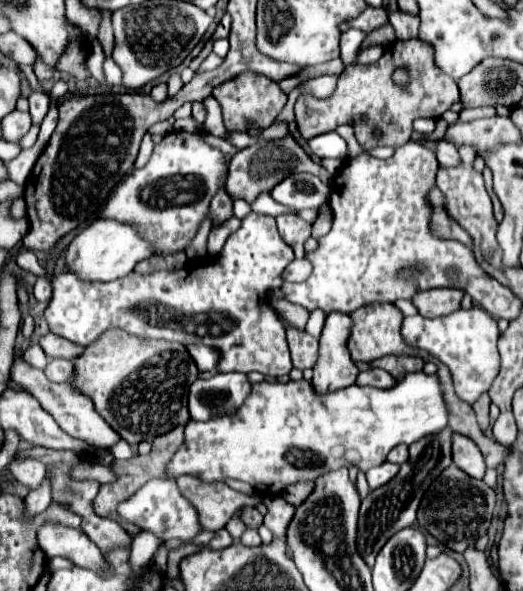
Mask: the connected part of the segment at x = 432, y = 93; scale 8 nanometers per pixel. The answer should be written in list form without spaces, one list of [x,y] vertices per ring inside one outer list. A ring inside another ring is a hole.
[[[396,40],[390,44],[382,58],[374,64],[350,64],[338,76],[336,90],[328,98],[314,98],[310,92],[302,92],[296,100],[296,124],[300,134],[308,140],[318,134],[336,130],[340,124],[348,124],[360,116],[368,118],[368,124],[362,122],[356,128],[356,138],[364,150],[376,146],[392,146],[398,148],[410,140],[412,122],[416,118],[440,118],[454,102],[460,100],[458,84],[438,72],[434,68],[434,54],[432,48],[422,40]],[[398,66],[406,66],[410,70],[410,86],[406,90],[394,86],[392,72]],[[374,130],[380,130],[380,136],[374,136]]]

